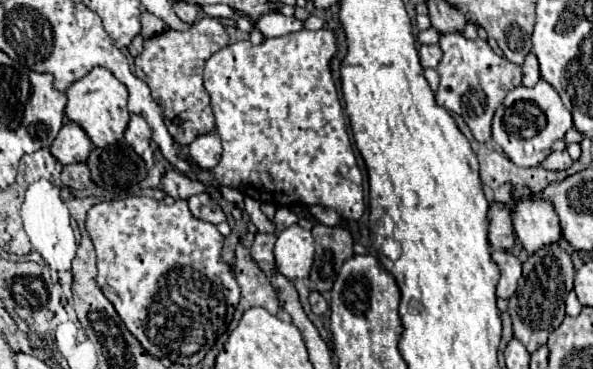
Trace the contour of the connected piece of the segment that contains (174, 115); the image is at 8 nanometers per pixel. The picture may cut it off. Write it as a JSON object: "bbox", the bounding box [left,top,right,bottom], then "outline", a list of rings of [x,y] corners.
{"bbox":[135,17,229,147],"outline":[[[203,17],[187,31],[167,29],[161,35],[151,37],[145,41],[143,53],[135,59],[135,75],[149,85],[151,97],[163,111],[165,127],[183,147],[191,145],[199,135],[215,131],[211,99],[203,87],[203,67],[215,51],[227,45],[229,35],[225,27],[213,17]]]}

